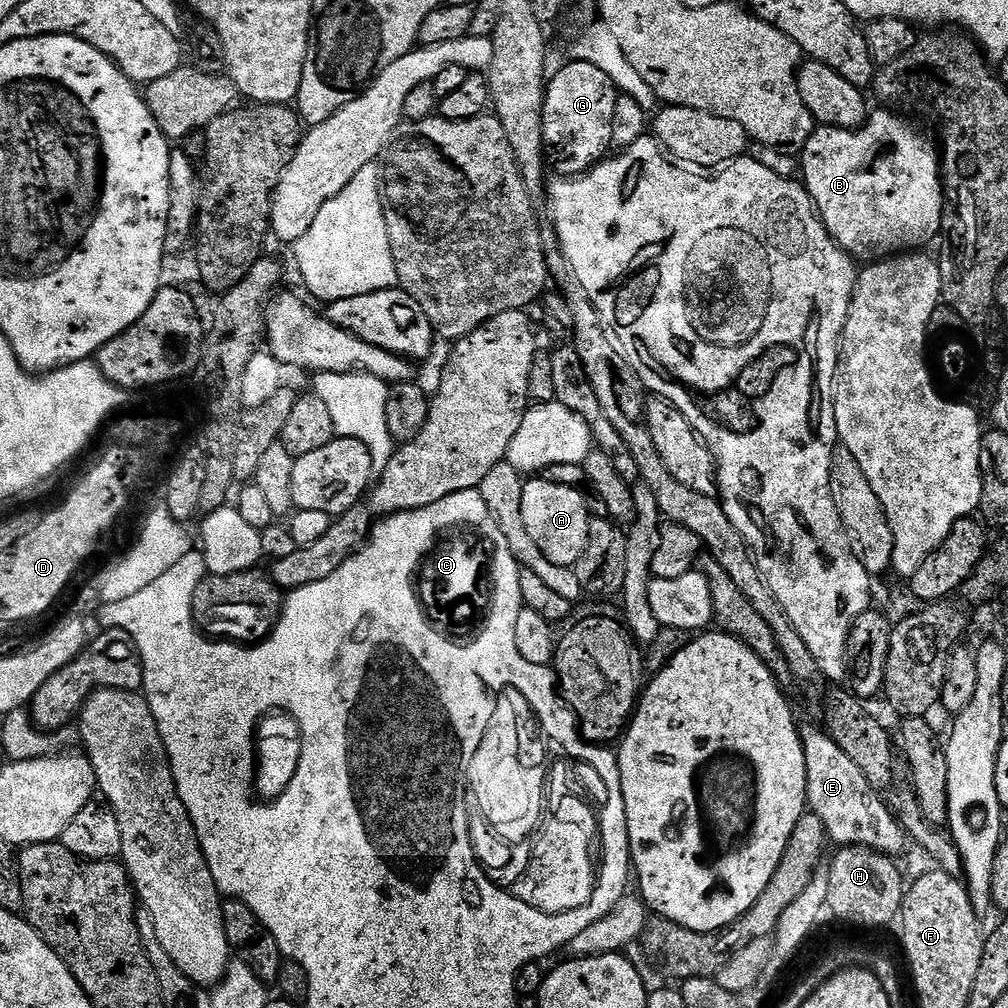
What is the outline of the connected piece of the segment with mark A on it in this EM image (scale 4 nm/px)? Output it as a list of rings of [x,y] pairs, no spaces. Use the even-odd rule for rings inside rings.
[[[543,478],[525,479],[522,490],[522,526],[530,536],[530,542],[542,552],[554,566],[572,568],[582,558],[582,550],[588,545],[590,515],[588,504],[579,487],[555,484]]]

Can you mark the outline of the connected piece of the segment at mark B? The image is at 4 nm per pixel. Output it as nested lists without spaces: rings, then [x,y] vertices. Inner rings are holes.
[[[873,111],[860,128],[817,127],[802,145],[802,152],[798,158],[802,183],[829,236],[845,253],[853,257],[891,258],[923,249],[923,244],[941,235],[946,211],[941,157],[928,149],[923,131],[898,113]]]

